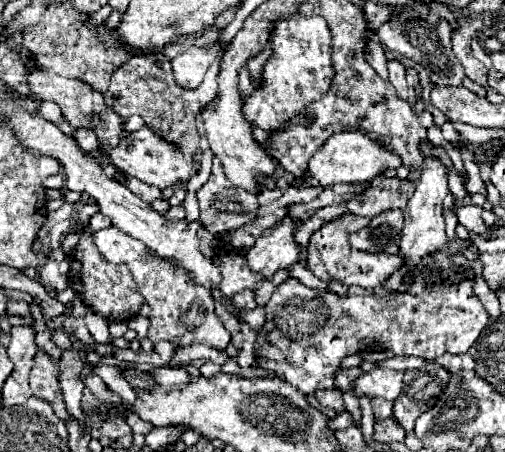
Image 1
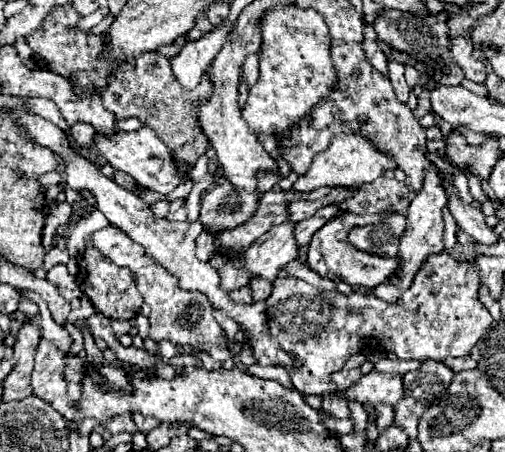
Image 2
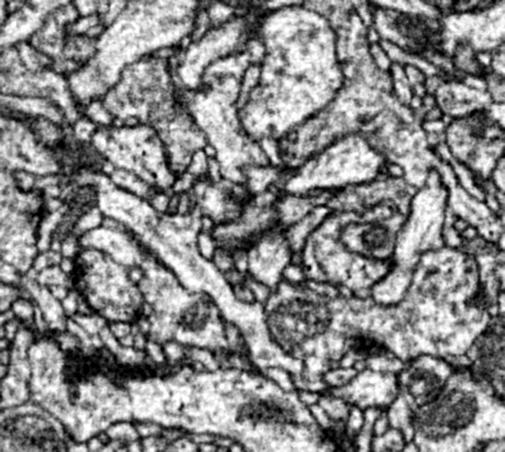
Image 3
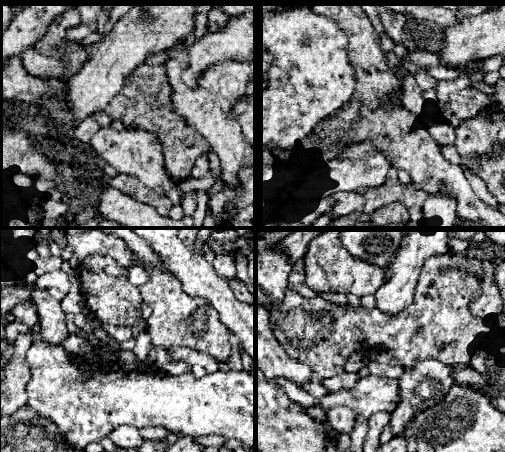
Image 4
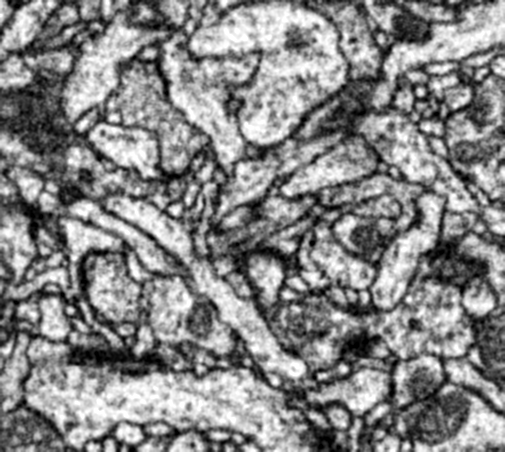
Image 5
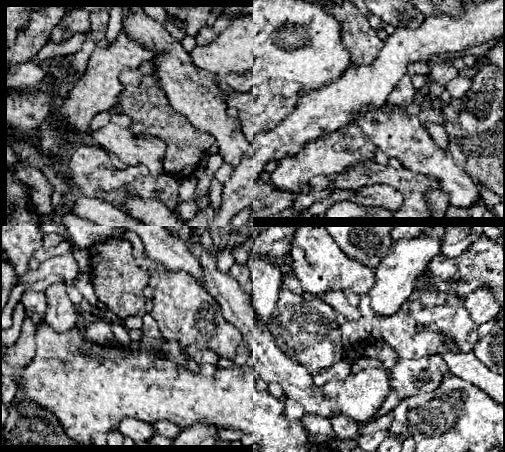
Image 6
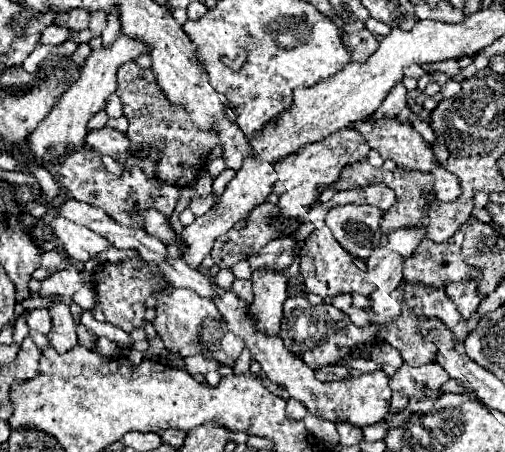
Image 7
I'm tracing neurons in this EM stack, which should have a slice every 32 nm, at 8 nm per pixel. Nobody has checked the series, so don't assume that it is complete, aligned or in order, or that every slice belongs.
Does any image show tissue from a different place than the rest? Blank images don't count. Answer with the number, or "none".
none

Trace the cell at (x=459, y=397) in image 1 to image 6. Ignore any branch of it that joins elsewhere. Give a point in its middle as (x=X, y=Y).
(x=458, y=418)

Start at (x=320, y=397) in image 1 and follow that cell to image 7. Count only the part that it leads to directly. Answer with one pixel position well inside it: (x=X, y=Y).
(x=351, y=436)

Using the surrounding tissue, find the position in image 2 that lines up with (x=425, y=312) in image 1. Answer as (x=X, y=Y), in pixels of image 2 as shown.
(x=427, y=314)

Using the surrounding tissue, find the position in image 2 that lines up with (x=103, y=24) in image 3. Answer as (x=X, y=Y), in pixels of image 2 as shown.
(x=102, y=23)

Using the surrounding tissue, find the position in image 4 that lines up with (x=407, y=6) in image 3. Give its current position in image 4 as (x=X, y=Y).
(x=417, y=11)

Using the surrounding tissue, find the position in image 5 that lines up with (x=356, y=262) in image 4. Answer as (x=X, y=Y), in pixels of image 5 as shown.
(x=351, y=256)

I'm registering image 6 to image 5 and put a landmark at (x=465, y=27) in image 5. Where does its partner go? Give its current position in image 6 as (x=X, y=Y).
(x=463, y=16)

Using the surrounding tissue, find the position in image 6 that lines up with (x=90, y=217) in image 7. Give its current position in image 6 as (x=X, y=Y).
(x=95, y=211)

